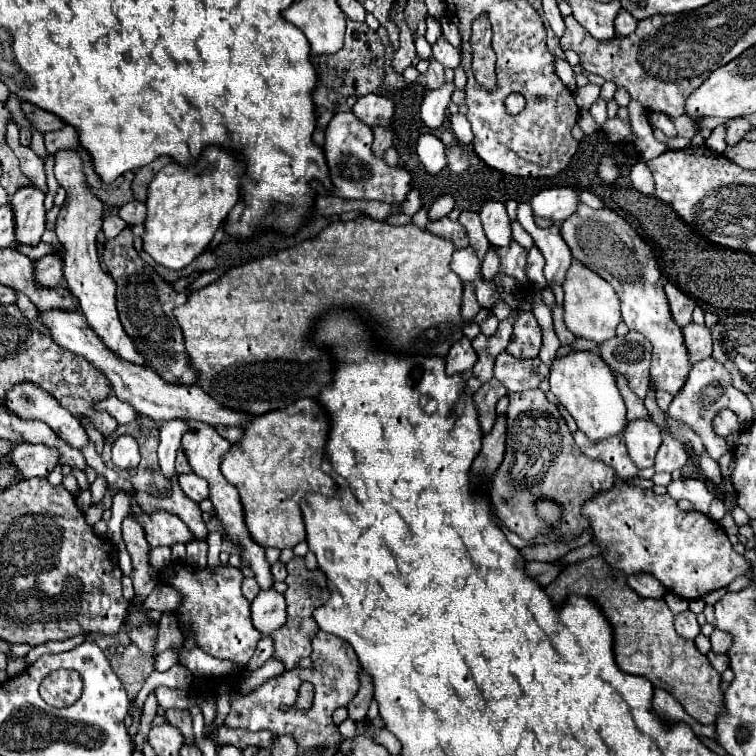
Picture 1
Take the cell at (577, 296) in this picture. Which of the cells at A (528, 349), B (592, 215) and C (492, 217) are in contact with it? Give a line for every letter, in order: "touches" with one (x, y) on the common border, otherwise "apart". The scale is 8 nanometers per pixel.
A: apart
B: touches (604, 280)
C: apart

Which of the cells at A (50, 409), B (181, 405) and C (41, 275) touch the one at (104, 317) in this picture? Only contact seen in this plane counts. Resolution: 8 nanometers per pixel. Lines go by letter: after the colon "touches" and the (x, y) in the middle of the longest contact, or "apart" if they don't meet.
A: apart
B: touches (104, 343)
C: touches (62, 269)

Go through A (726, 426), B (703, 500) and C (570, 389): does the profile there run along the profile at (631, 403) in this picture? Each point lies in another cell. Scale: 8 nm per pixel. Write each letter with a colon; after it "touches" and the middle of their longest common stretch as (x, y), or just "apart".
A: apart
B: apart
C: touches (622, 398)

